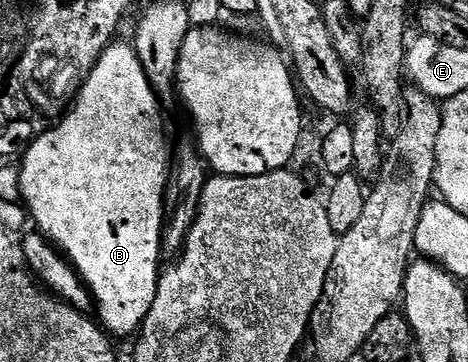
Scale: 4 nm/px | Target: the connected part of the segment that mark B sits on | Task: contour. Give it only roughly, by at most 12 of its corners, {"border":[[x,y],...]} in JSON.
{"border":[[111,43],[20,157],[111,337],[158,289],[172,144]]}

